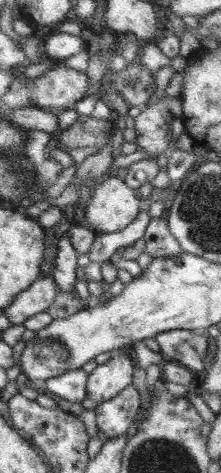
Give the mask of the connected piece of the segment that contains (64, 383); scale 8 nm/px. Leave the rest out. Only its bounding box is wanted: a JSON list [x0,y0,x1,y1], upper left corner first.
[44,369,88,402]

